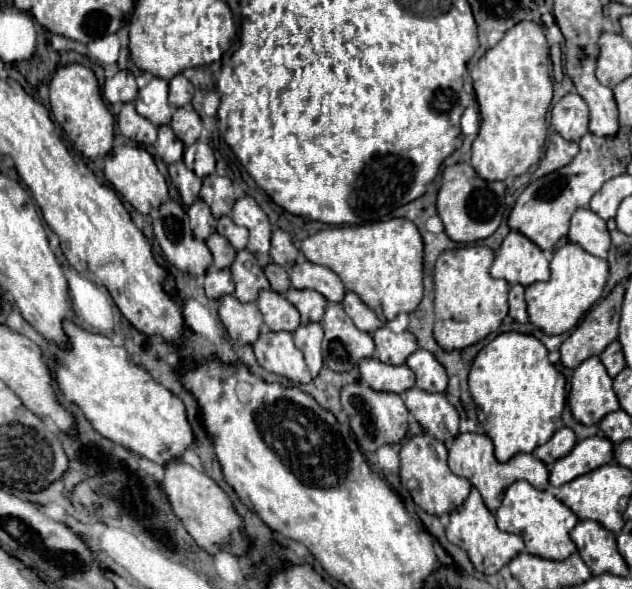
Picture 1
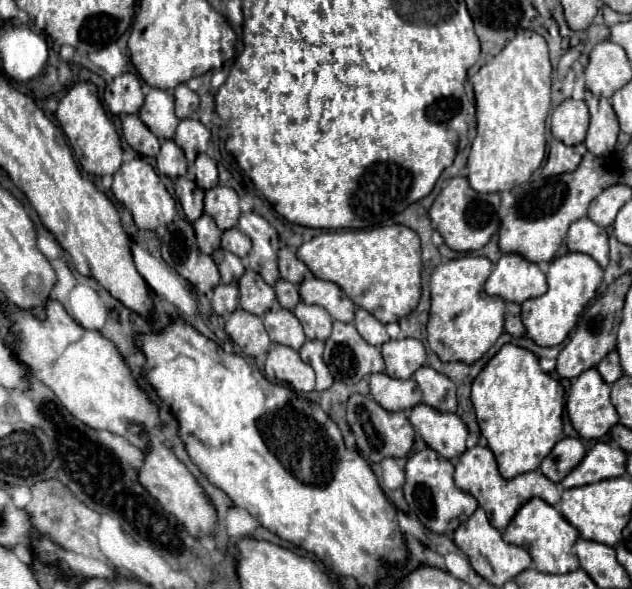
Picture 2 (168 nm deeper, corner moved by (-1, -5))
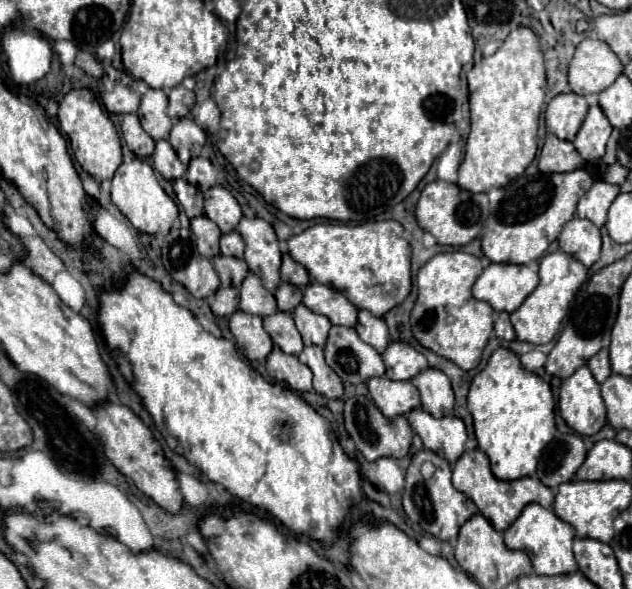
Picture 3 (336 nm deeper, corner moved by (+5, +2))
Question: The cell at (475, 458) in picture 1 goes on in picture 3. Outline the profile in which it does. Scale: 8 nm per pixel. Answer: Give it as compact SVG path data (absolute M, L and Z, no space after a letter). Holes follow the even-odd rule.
M481 449L467 451L455 465L453 465L453 485L457 491L465 493L479 509L479 513L499 531L503 533L523 511L529 503L539 503L541 507L549 509L553 505L553 491L545 487L537 477L523 477L517 481L501 481L489 469L489 459Z

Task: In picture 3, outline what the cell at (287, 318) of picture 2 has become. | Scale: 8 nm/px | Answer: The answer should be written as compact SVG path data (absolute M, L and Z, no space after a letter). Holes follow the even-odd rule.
M277 311L275 315L269 315L263 319L263 325L265 325L265 331L271 335L273 343L289 353L289 355L299 355L301 349L303 349L303 341L301 341L301 335L295 327L295 321L293 321L293 315L291 313L285 313L285 311Z

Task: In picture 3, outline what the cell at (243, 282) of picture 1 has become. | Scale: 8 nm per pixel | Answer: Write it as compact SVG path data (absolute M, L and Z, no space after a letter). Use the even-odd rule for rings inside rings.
M249 273L241 285L241 311L253 313L259 317L269 317L277 313L277 303L273 293L269 293L261 285L261 279L253 273Z

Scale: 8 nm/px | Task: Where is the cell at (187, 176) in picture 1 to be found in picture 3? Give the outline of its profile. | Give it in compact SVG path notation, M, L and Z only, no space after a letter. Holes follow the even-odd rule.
M181 177L181 179L175 179L175 181L173 181L173 191L175 191L177 201L183 205L185 215L187 215L189 219L203 215L203 193L201 193L197 187L189 185L189 183Z

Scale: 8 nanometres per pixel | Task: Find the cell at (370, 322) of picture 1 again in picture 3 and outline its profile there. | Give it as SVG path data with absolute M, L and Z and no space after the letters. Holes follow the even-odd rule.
M359 311L357 335L379 353L383 353L389 345L390 336L385 321L379 317L373 317L369 311Z

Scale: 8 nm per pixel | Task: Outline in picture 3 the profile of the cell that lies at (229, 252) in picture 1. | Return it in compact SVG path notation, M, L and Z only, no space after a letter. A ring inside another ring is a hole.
M217 255L213 259L213 267L221 279L221 287L241 287L241 281L247 277L249 267L243 259Z

